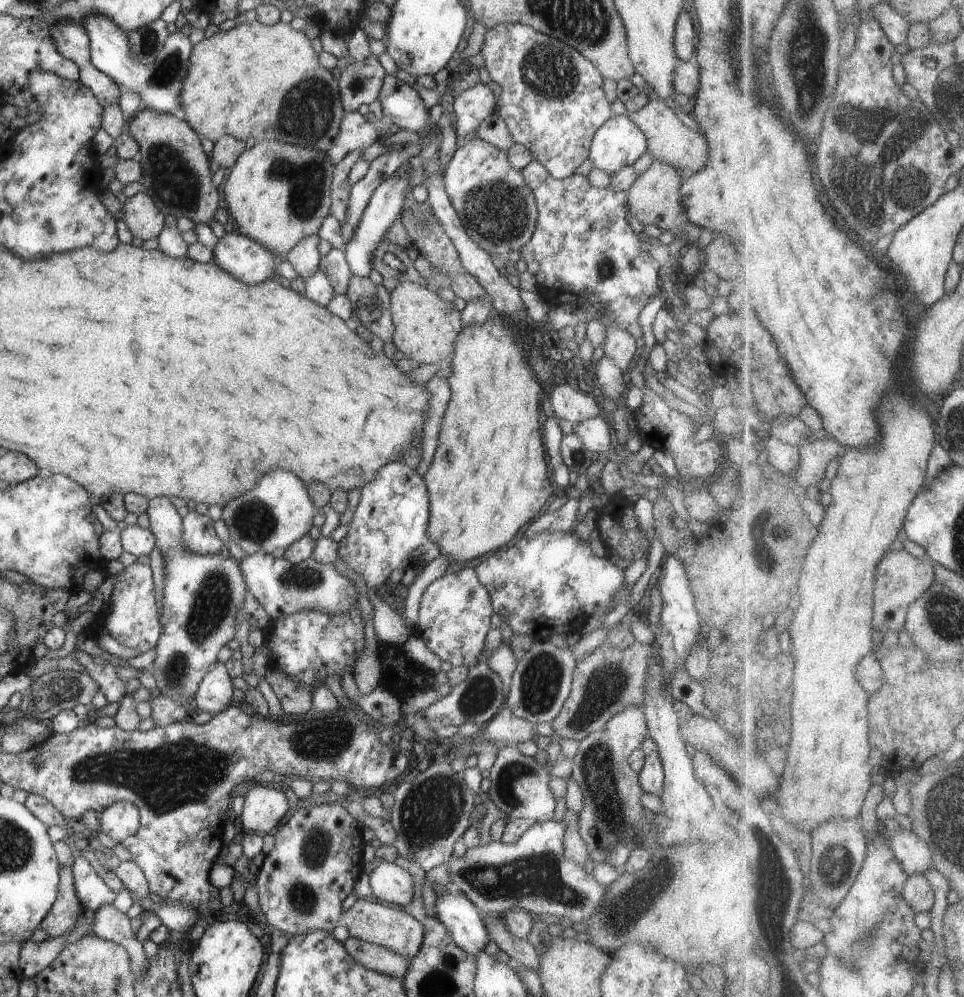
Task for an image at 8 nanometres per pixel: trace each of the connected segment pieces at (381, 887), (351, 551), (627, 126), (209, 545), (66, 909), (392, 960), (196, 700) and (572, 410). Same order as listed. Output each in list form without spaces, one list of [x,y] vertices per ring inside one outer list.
[[[387,860],[370,872],[370,886],[375,900],[404,909],[414,896],[413,877],[407,870]]]
[[[404,462],[388,463],[378,469],[377,475],[360,489],[360,500],[353,512],[352,520],[347,524],[346,536],[338,543],[337,556],[340,556],[346,566],[358,572],[368,590],[379,590],[388,580],[394,570],[408,570],[412,567],[424,567],[441,554],[440,549],[429,539],[426,527],[429,523],[429,492],[420,476]]]
[[[613,115],[594,134],[590,162],[594,168],[613,176],[625,166],[633,165],[647,152],[644,132],[627,115]]]
[[[190,511],[183,522],[183,545],[187,551],[194,551],[197,555],[219,553],[220,550],[228,550],[228,546],[214,531],[214,521],[207,514]]]
[[[60,866],[56,900],[41,923],[41,928],[48,934],[48,940],[57,939],[68,930],[73,930],[77,926],[82,906],[82,902],[79,902],[76,896],[72,866]]]
[[[349,937],[343,946],[348,955],[354,958],[354,961],[360,962],[362,966],[366,966],[366,969],[372,970],[372,972],[378,972],[378,974],[384,974],[401,981],[408,972],[410,961],[398,956],[390,948],[353,937]]]
[[[218,663],[204,676],[193,697],[194,711],[216,716],[232,704],[234,686],[225,664]]]
[[[565,378],[557,382],[549,398],[555,416],[574,426],[604,414],[598,409],[599,401],[578,390],[573,381]]]

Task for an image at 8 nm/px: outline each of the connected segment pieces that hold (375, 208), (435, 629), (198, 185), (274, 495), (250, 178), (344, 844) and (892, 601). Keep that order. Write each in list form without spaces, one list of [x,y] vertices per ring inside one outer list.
[[[390,177],[374,190],[363,212],[358,228],[346,245],[345,255],[352,274],[361,277],[369,276],[370,270],[373,268],[371,254],[376,246],[380,244],[380,241],[385,240],[384,233],[389,229],[389,226],[396,219],[401,218],[402,203],[404,202],[404,198],[411,196],[410,192],[412,192],[412,188],[414,187],[404,179]]]
[[[464,568],[440,577],[424,590],[420,599],[415,634],[443,662],[470,668],[482,657],[493,614],[489,590],[478,580],[475,568]]]
[[[138,109],[138,112],[130,118],[126,131],[132,135],[140,148],[141,169],[143,170],[141,178],[142,192],[148,193],[156,206],[160,208],[164,216],[174,216],[179,219],[181,216],[186,216],[196,223],[208,224],[217,210],[218,187],[212,184],[212,176],[215,171],[210,154],[206,154],[202,148],[202,143],[198,137],[198,133],[190,128],[189,124],[182,120],[179,116],[168,116],[164,112],[154,112],[154,110]]]
[[[272,470],[242,496],[231,500],[224,508],[222,520],[229,528],[230,538],[242,548],[244,556],[272,553],[276,548],[287,549],[293,542],[309,534],[312,518],[318,512],[310,500],[307,486],[294,474]]]
[[[278,140],[257,142],[252,148],[244,150],[236,159],[222,188],[224,202],[232,222],[238,224],[240,234],[254,239],[258,244],[264,245],[285,260],[290,249],[294,248],[300,240],[318,236],[318,230],[324,218],[329,215],[331,207],[334,167],[335,164],[332,163],[326,151],[278,142]]]
[[[345,803],[307,805],[290,816],[272,834],[276,839],[274,848],[265,854],[264,862],[256,875],[256,886],[260,897],[260,920],[289,937],[304,935],[318,930],[333,932],[340,925],[343,901],[353,892],[355,884],[364,872],[363,828],[345,808]]]
[[[905,549],[890,551],[878,567],[877,589],[875,592],[875,619],[873,626],[876,631],[884,634],[890,630],[896,633],[907,628],[911,604],[932,588],[937,580],[937,570],[932,559],[916,557]]]

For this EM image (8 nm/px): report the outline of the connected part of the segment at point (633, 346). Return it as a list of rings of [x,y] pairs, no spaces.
[[[613,326],[606,327],[603,350],[603,356],[612,360],[623,371],[630,368],[637,350],[643,350],[643,348],[642,342],[632,337],[627,330]]]

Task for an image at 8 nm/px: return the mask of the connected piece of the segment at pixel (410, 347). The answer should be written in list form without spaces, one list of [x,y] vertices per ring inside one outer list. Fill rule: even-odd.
[[[410,281],[401,282],[389,295],[395,326],[391,342],[394,342],[404,357],[419,366],[422,363],[438,364],[440,360],[446,360],[453,355],[456,339],[462,330],[460,311],[456,310],[453,304],[445,302],[426,286]]]

